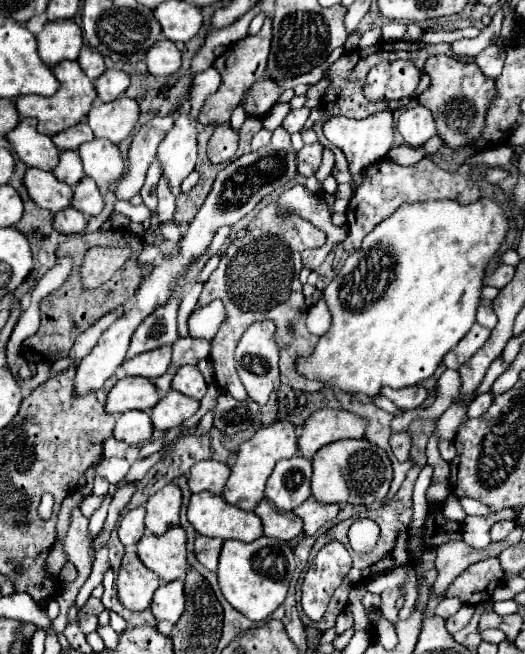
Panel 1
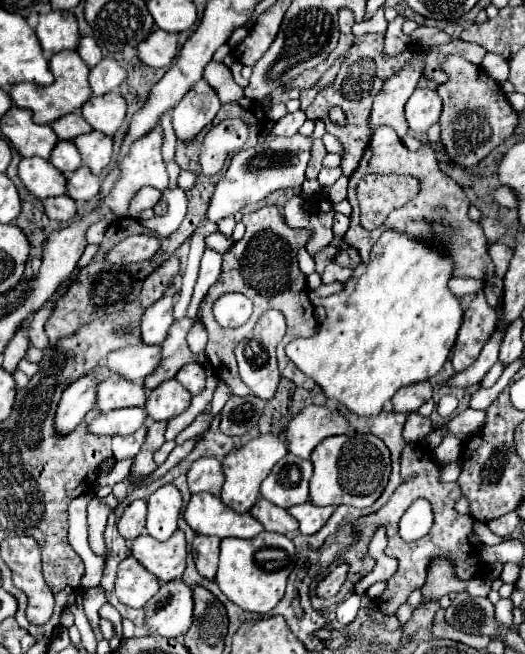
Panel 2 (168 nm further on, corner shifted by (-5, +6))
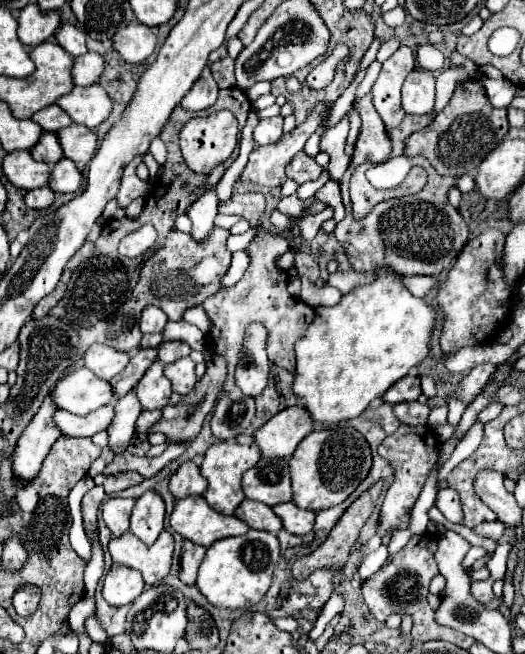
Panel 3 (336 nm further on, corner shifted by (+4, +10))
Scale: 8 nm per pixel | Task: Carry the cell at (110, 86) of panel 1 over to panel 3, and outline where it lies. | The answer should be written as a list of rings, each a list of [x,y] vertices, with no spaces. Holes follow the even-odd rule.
[[[86,52],[74,60],[72,80],[76,86],[90,86],[98,82],[102,70],[104,70],[104,58],[96,52]]]

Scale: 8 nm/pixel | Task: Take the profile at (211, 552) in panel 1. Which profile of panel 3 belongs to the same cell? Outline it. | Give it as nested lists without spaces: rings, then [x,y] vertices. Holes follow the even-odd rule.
[[[184,540],[182,542],[182,570],[180,570],[180,580],[188,586],[192,586],[196,582],[196,574],[198,574],[198,566],[202,562],[206,554],[206,548],[204,546],[198,546],[190,540]]]

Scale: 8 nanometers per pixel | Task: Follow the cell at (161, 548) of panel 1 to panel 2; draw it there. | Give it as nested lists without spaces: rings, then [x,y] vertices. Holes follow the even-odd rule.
[[[177,530],[165,542],[143,534],[133,540],[131,554],[161,582],[177,580],[185,570],[185,534]]]

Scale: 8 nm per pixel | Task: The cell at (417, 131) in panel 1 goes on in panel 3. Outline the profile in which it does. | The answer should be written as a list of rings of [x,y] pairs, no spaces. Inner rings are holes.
[[[412,70],[402,86],[402,108],[408,114],[428,114],[434,108],[434,76],[426,70]]]

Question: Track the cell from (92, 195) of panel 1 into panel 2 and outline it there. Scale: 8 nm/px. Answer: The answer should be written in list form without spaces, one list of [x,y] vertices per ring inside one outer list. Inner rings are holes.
[[[81,166],[67,182],[67,196],[71,196],[77,202],[93,200],[95,196],[99,196],[99,190],[101,190],[99,178],[87,166]]]

